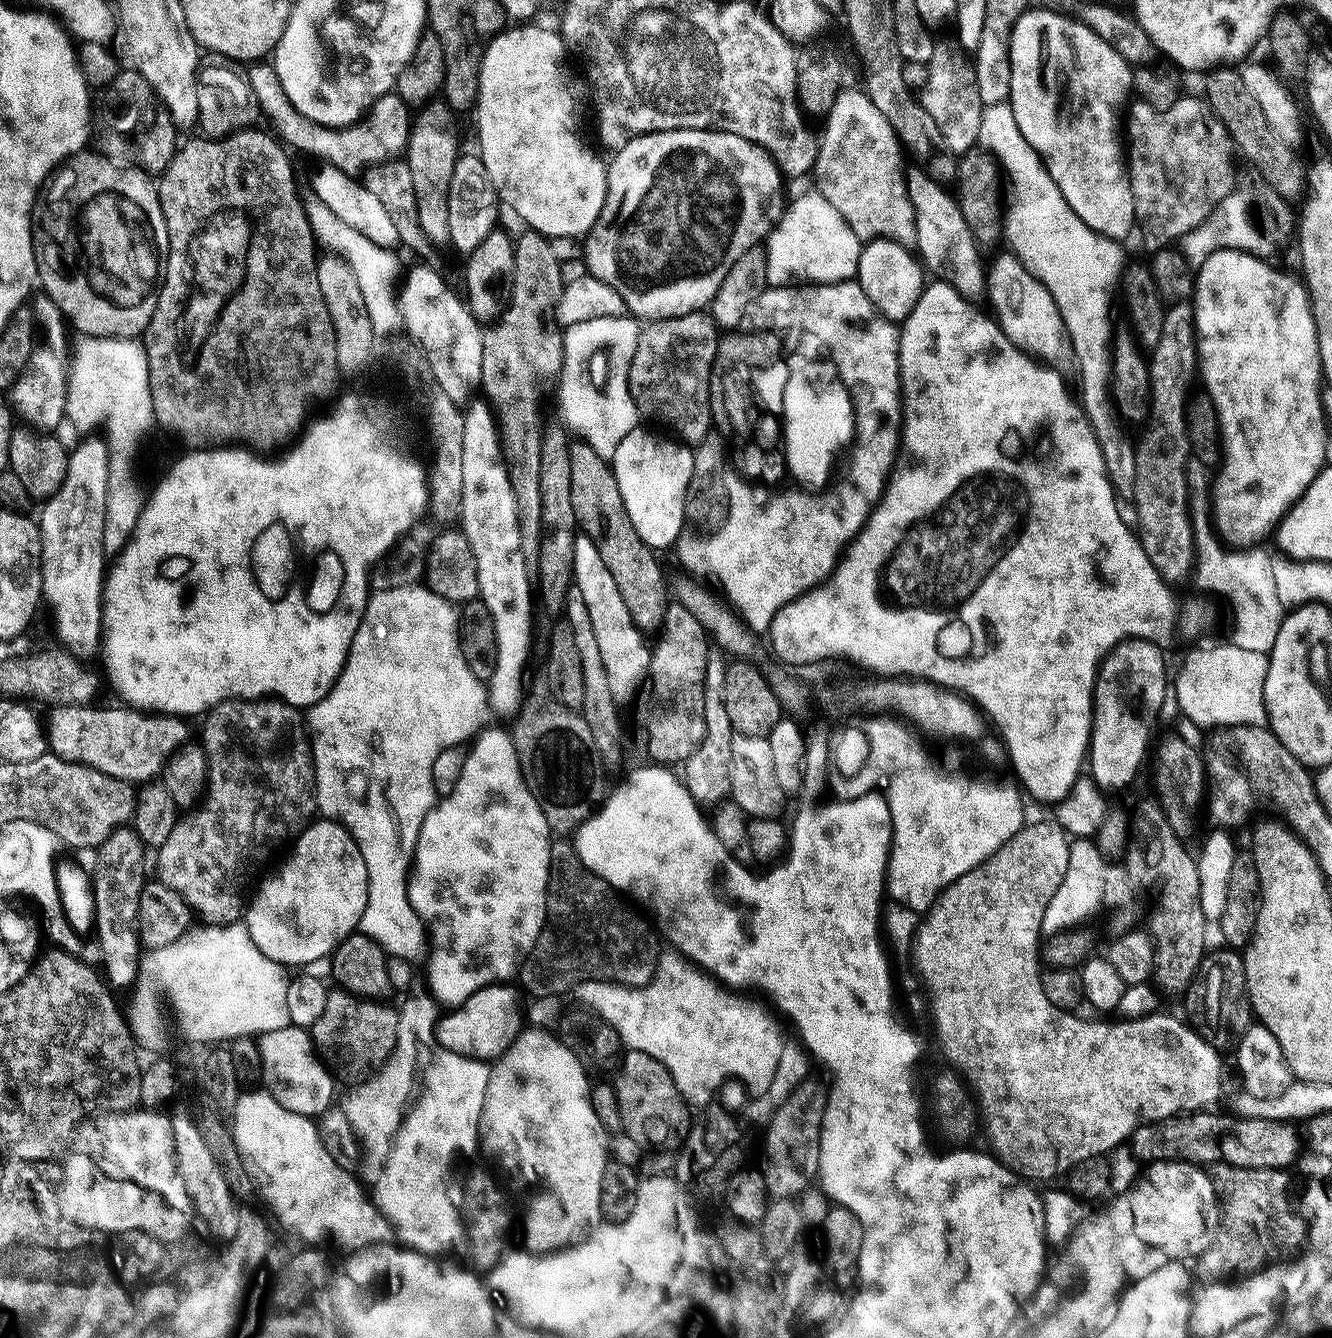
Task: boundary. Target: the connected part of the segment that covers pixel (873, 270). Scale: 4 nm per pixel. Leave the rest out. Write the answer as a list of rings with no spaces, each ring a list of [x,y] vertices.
[[[869,240],[861,247],[855,279],[866,290],[866,298],[893,322],[902,322],[914,310],[926,287],[925,269],[909,249],[893,240]]]

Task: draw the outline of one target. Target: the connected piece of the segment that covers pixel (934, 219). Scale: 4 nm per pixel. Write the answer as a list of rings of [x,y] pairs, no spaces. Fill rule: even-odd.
[[[909,171],[906,176],[908,198],[916,215],[915,251],[923,267],[933,277],[945,284],[951,284],[965,298],[983,297],[986,292],[986,264],[980,261],[981,249],[972,237],[970,228],[962,218],[957,204],[957,197],[947,192],[941,181],[932,179],[927,171]],[[980,251],[980,252],[979,252]],[[932,271],[932,272],[931,272]]]

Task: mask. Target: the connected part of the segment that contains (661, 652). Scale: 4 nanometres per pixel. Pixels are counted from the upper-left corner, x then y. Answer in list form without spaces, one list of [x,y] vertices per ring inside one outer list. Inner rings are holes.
[[[679,602],[669,603],[664,623],[658,629],[656,644],[651,649],[652,661],[648,667],[646,688],[648,684],[648,705],[640,712],[640,720],[644,723],[644,736],[648,739],[648,752],[655,763],[660,766],[676,766],[688,759],[690,754],[702,742],[706,722],[704,721],[704,682],[706,680],[706,662],[710,651],[710,640],[700,640],[703,626],[696,628],[698,618],[690,614],[686,605]]]

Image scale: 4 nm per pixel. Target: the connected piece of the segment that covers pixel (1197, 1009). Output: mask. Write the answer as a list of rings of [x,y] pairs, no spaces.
[[[1227,946],[1209,951],[1198,966],[1192,983],[1183,993],[1184,1008],[1188,1011],[1186,1020],[1203,1036],[1208,1044],[1218,1038],[1218,1050],[1228,1050],[1239,1044],[1242,1034],[1254,1022],[1252,1004],[1248,1000],[1244,957],[1239,951]]]

